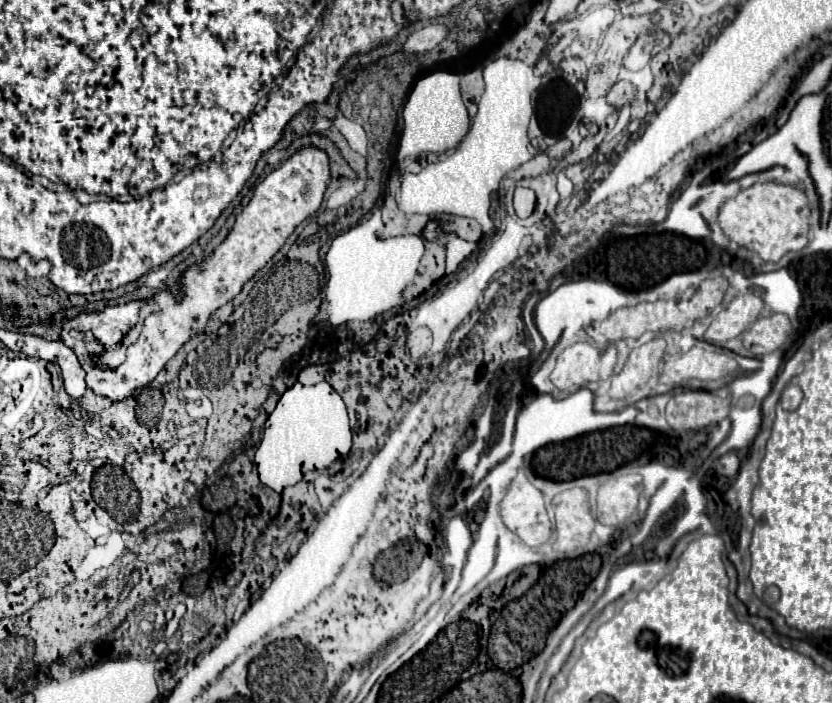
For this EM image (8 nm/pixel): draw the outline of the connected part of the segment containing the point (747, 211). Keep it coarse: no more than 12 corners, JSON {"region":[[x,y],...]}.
{"region":[[753,184],[719,210],[723,234],[765,262],[807,244],[801,190]]}

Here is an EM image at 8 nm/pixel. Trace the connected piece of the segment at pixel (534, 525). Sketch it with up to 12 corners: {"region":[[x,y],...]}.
{"region":[[513,482],[499,504],[503,524],[527,546],[551,538],[541,492]]}

